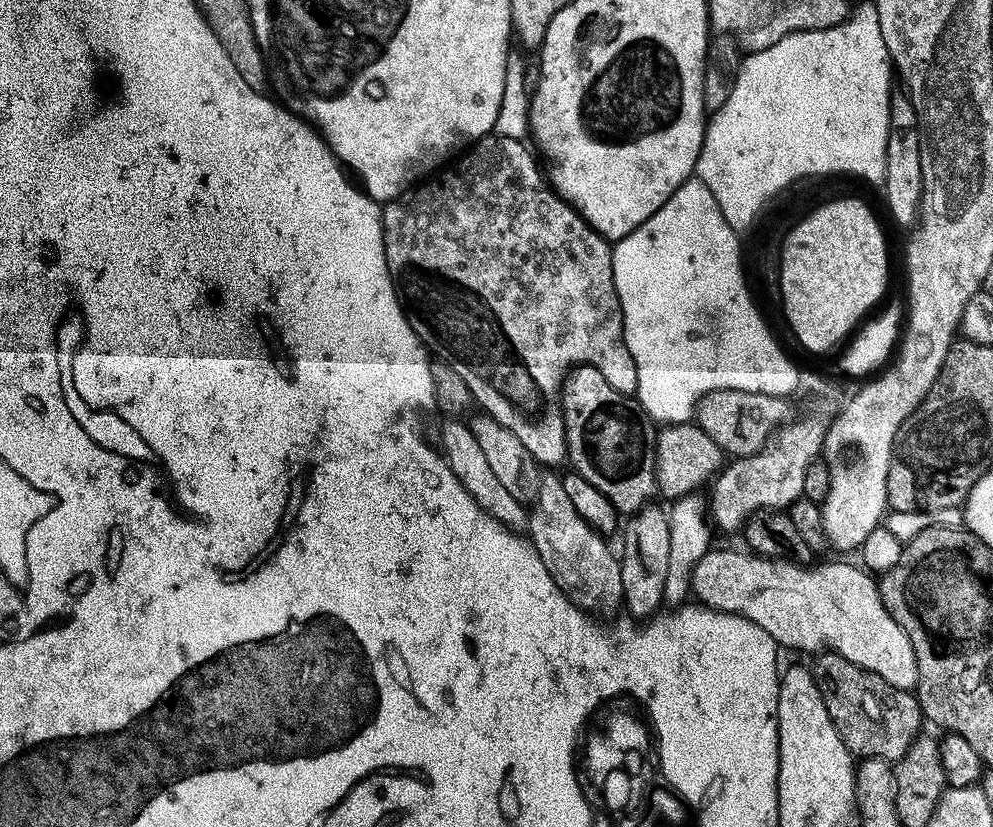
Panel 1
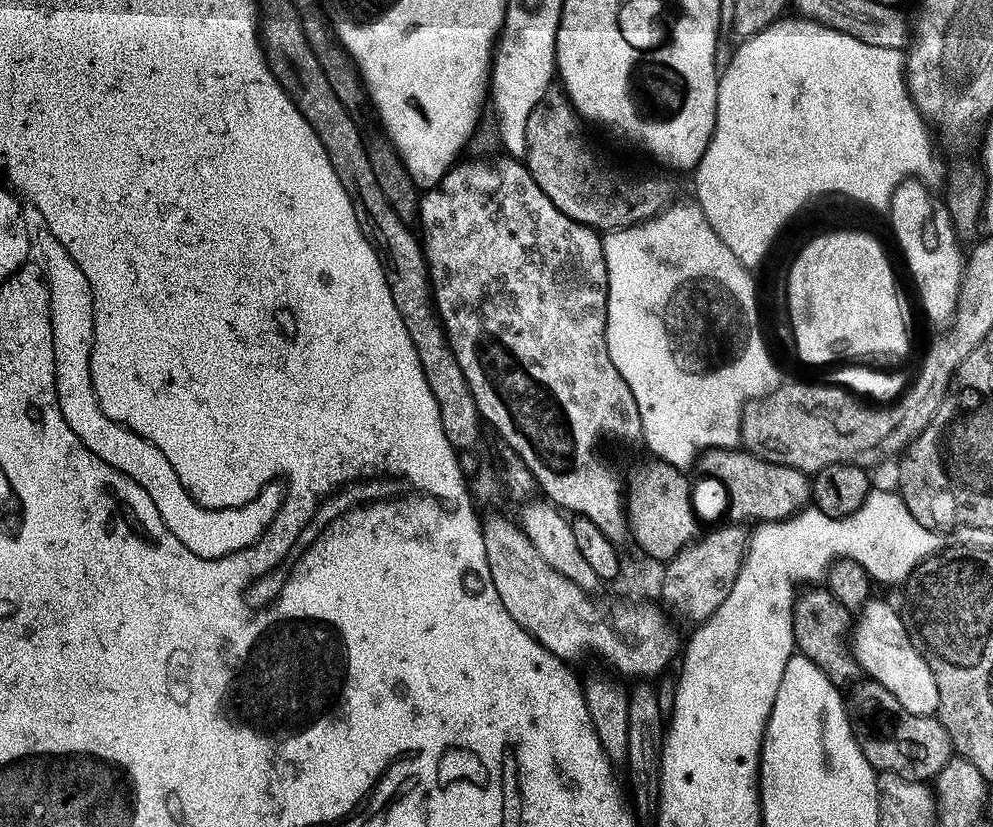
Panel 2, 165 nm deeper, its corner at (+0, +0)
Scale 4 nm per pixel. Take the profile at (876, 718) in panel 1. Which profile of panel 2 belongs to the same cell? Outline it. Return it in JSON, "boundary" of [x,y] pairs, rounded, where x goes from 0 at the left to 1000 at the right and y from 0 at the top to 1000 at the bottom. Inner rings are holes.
{"boundary":[[[877,820],[869,825],[871,827],[863,826],[857,833],[856,866],[865,881],[862,896],[872,921],[876,921],[883,935],[899,933],[913,943],[938,944],[961,913],[957,888],[953,888],[949,873],[942,866],[916,863],[896,834]]]}

